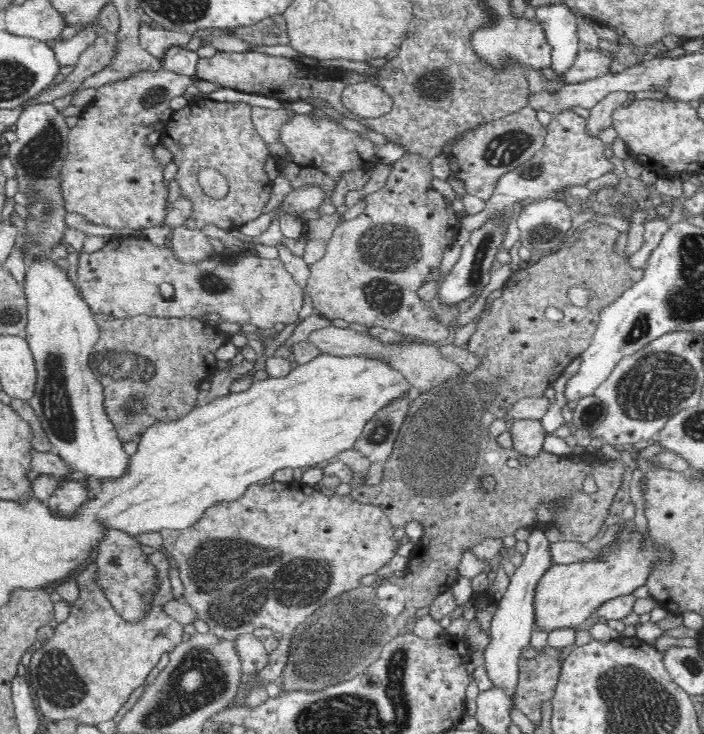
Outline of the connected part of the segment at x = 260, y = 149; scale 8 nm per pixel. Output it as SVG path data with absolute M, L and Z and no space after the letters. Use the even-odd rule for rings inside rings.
M200 99L200 104L186 106L170 116L160 144L172 152L172 162L178 166L174 182L180 186L180 196L188 198L194 206L194 214L186 224L188 228L202 229L206 224L218 224L230 231L262 214L262 206L266 206L272 188L264 163L272 155L268 151L269 144L253 125L250 104ZM206 167L215 168L225 176L230 186L225 198L209 197L199 185L198 170Z

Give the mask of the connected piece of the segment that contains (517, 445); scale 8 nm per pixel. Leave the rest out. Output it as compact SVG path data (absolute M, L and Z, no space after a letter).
M514 419L510 426L510 434L512 449L522 456L539 458L545 439L545 430L540 420Z

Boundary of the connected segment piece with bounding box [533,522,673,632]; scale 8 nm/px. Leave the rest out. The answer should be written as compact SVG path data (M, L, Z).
M632 522L624 526L621 536L611 545L617 546L616 553L600 553L596 560L552 563L547 568L548 572L542 574L533 590L533 623L538 630L550 632L556 628L579 628L603 602L620 595L644 593L650 568L662 561L670 563L673 559L668 549L660 549L658 545L652 545L647 536L642 537Z

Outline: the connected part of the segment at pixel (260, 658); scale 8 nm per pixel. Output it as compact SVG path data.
M246 629L246 633L235 638L234 647L240 657L242 673L254 674L266 666L268 657L263 642L255 637L252 631Z

